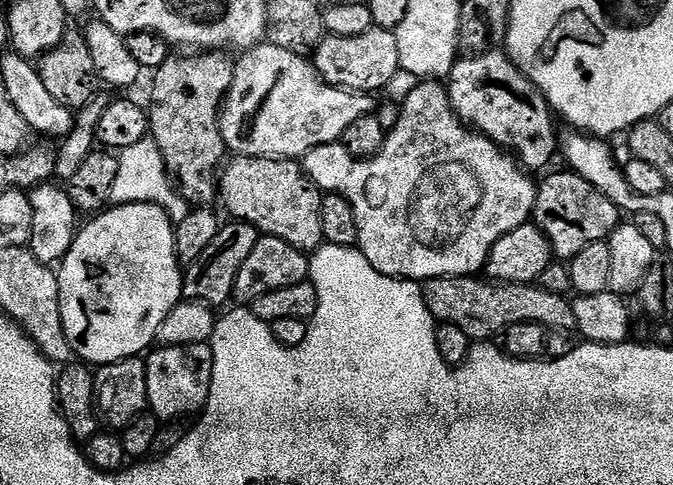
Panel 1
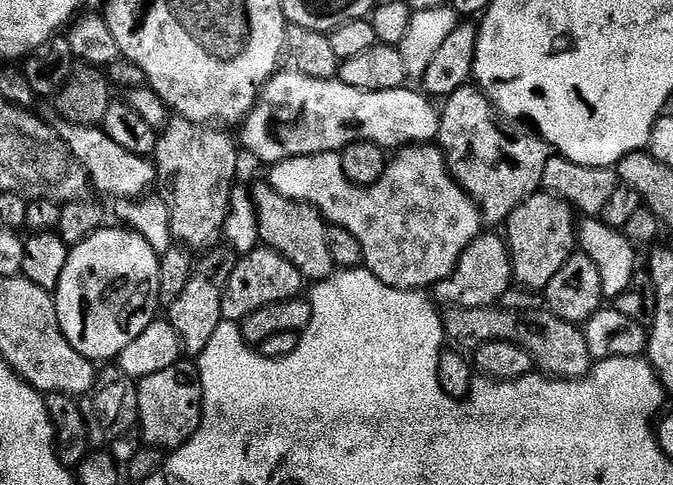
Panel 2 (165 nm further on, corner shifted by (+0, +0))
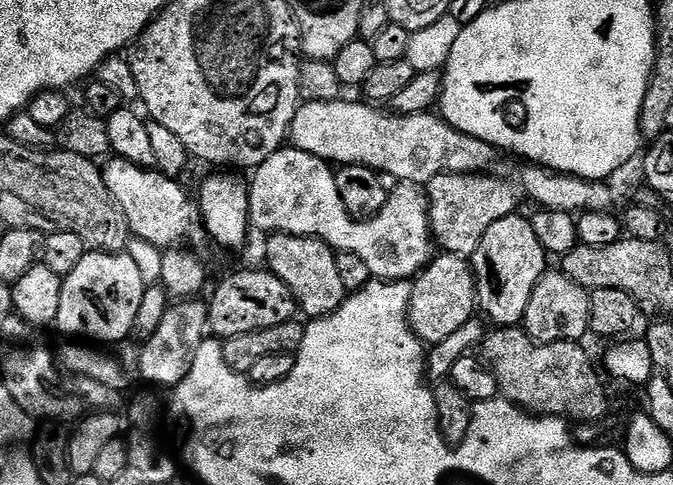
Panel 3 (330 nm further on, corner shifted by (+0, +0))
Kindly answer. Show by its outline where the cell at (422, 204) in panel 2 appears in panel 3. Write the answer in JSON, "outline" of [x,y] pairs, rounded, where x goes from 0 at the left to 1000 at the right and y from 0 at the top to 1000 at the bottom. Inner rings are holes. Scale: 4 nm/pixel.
{"outline":[[[423,301],[413,307],[395,334],[373,357],[371,433],[373,468],[391,482],[423,478],[432,487],[465,487],[481,495],[501,522],[529,524],[548,551],[551,567],[560,577],[612,577],[636,551],[645,528],[645,489],[642,460],[636,447],[636,406],[629,394],[612,384],[594,384],[581,398],[568,433],[548,454],[529,454],[514,433],[508,400],[502,400],[502,375],[495,340],[467,318]]]}

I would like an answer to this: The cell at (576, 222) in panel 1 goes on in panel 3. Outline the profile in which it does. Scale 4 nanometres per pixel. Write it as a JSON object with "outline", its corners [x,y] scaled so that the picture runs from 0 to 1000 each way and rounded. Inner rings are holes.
{"outline":[[[773,443],[734,458],[734,466],[716,482],[710,515],[698,530],[701,567],[707,571],[707,625],[718,658],[737,676],[765,676],[777,662],[793,590],[799,590],[817,553],[817,530],[805,499],[799,499],[789,452]]]}

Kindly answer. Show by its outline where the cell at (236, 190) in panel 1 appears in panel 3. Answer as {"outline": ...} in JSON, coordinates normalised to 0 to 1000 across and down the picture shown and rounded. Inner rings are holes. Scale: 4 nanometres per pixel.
{"outline":[[[423,478],[400,485],[397,495],[398,505],[392,511],[392,528],[398,534],[397,559],[425,581],[431,606],[437,606],[441,637],[453,643],[458,656],[495,652],[520,602],[502,565],[499,513],[465,487],[432,487]]]}

